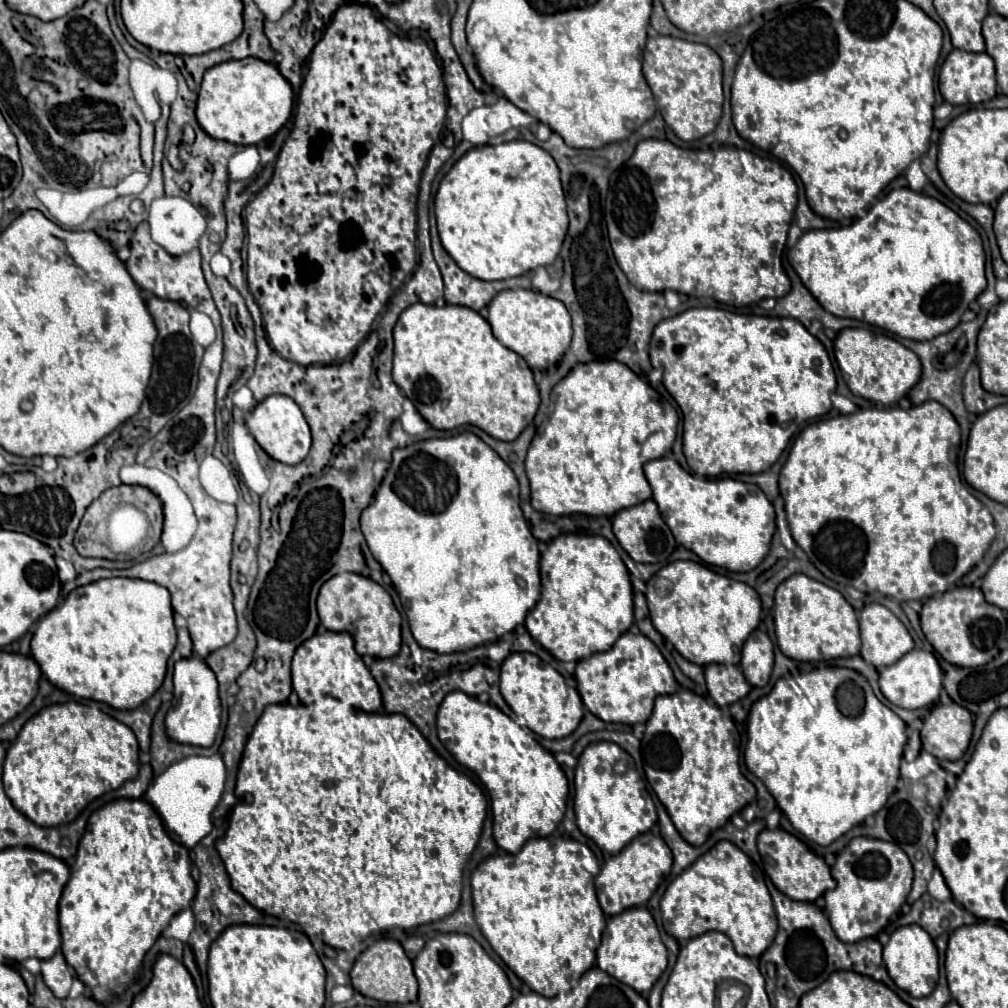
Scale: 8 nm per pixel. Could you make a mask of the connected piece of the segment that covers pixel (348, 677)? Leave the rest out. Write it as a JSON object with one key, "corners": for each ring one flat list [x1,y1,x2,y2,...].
{"corners":[[326,631,316,633,308,641,304,641,296,649,292,659,292,683,302,705,310,705,310,697,314,693,320,693,366,713,378,713,382,709,380,689,360,655,354,651,354,641,348,633]]}

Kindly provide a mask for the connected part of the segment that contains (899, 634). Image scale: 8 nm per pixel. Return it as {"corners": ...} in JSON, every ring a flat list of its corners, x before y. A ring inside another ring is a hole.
{"corners":[[870,603,860,613,862,659,876,669,896,663,914,649,914,641,902,621,884,605]]}

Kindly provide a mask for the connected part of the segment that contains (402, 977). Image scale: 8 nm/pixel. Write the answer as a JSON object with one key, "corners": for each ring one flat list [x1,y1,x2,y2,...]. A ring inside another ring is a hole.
{"corners":[[382,938,356,959,352,971,352,987,360,991,364,997,382,1001,382,1003,410,1003,418,997,418,981,412,971,412,961,406,957,402,945,398,941]]}

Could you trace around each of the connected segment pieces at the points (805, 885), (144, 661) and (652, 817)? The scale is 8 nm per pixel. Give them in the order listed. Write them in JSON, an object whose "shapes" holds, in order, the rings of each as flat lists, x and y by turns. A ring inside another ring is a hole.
{"shapes":[[[764,829,758,835,758,851,762,855,764,871,772,879,776,889,780,889,786,897,790,897,794,901,808,901,808,903,812,903,824,891,830,891,830,889,836,887,836,883,832,881,830,867,826,865,826,861,822,857,818,857,816,853,812,853,798,837,790,835,784,829,776,829,776,831]],[[116,577,74,589,60,607,44,615,32,637,32,657,60,691,126,711,158,691,174,645,176,627,168,589]],[[598,741,584,749,578,759,574,789,576,825,582,835,590,837,606,853,614,855,622,851,634,837,650,831,650,827,656,823,656,807,644,787,644,781,634,769,630,755,616,743],[622,759,628,763,628,771,624,775,614,771,614,765]]]}

